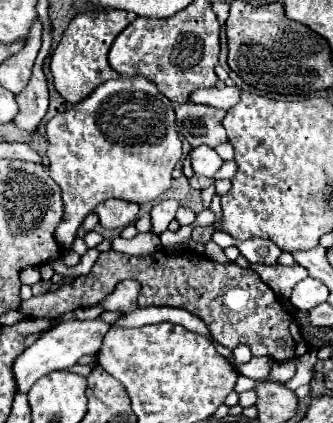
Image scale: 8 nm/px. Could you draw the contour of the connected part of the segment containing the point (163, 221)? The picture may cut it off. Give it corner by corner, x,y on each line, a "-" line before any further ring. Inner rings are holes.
162,200
162,202
158,202
150,210
150,216
152,216
152,232
162,234
168,228
168,224
174,220
174,214
176,214
178,206
180,206
178,200

